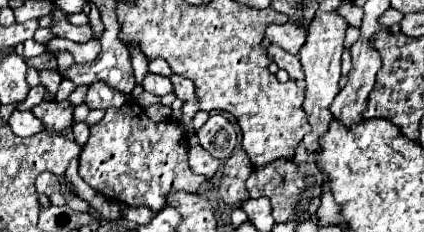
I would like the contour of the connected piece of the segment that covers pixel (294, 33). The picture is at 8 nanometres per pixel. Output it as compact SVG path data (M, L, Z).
M290 21L284 23L284 25L268 25L264 35L272 45L278 45L292 55L298 55L300 47L306 41L304 27L298 27L296 23L290 23Z

